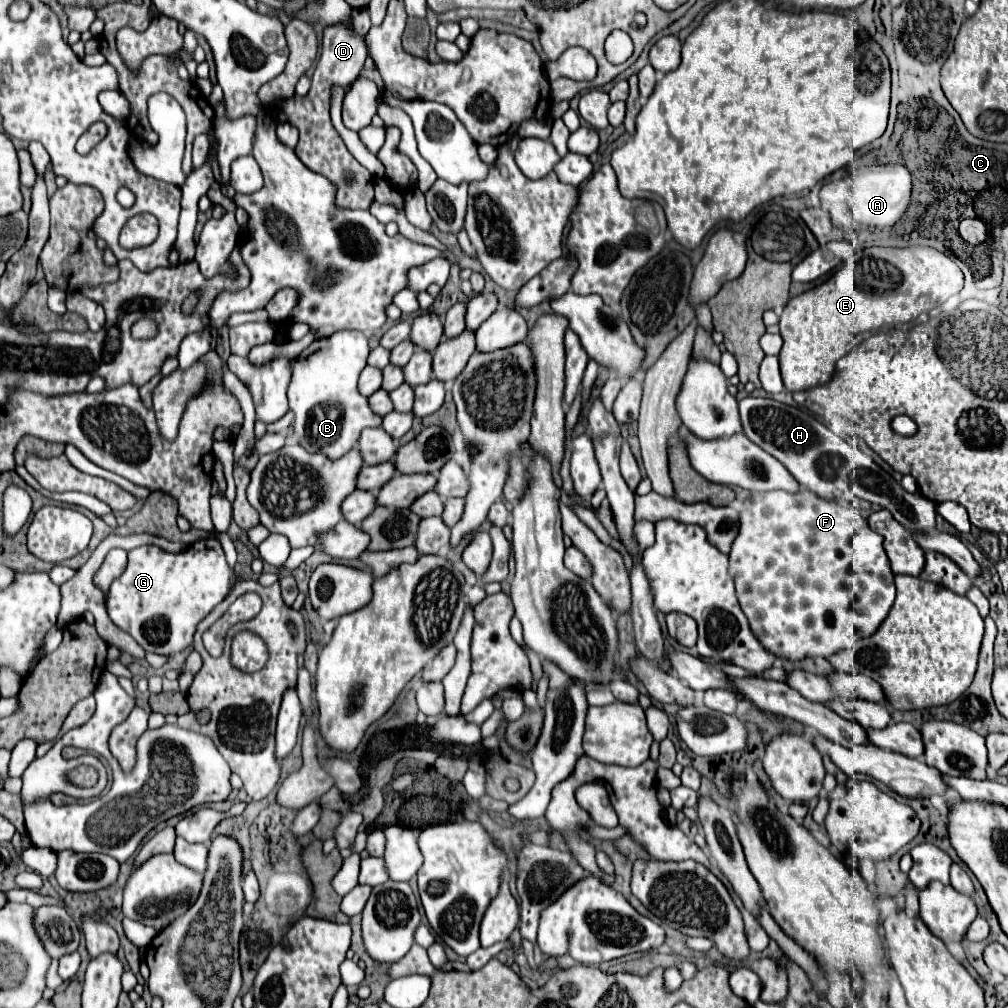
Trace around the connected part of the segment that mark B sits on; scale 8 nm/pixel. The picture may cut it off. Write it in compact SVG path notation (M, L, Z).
M340 330L330 338L314 340L296 360L288 388L290 410L294 412L294 436L308 452L324 452L340 458L358 444L364 428L376 428L382 418L370 408L368 398L358 392L358 376L370 354L368 338L358 330Z

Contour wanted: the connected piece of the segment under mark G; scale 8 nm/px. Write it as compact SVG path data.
M208 536L208 538L202 538L194 544L190 544L190 548L180 554L164 552L158 546L140 546L140 548L134 548L128 552L126 570L122 572L120 578L116 578L110 584L106 608L108 608L110 620L120 630L128 632L146 652L172 656L192 644L192 636L196 632L198 622L202 618L206 618L210 614L210 610L228 596L232 584L236 584L238 580L240 578L226 564L222 544L214 536Z

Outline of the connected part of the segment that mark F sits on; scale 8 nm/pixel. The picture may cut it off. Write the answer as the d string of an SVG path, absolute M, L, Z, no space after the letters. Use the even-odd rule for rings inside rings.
M800 485L798 494L788 494L788 492L780 492L780 490L778 492L762 492L762 494L754 492L744 502L746 508L740 512L740 532L738 532L738 538L732 544L732 550L730 550L730 572L734 574L736 596L740 600L742 612L750 620L752 632L758 636L762 646L776 656L786 656L790 660L800 660L800 658L806 658L806 656L826 658L828 654L834 654L834 652L840 652L840 650L850 650L850 648L854 648L854 644L860 638L870 636L882 624L882 620L888 616L888 612L894 604L894 596L896 596L894 574L890 570L888 556L882 548L882 536L868 528L868 522L860 516L857 508L853 508L851 504L847 506L846 501L849 502L856 498L850 493L847 495L847 493L840 498L836 498L836 500L826 500Z

